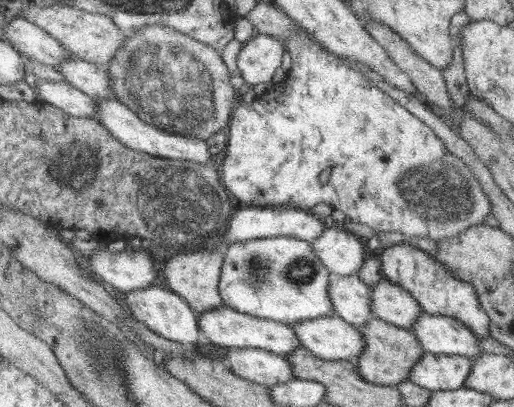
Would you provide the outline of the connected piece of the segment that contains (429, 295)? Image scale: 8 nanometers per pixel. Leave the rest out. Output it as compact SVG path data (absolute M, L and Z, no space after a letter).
M399 243L385 249L381 261L385 278L409 291L418 300L423 313L453 318L469 327L479 337L487 337L490 334L489 315L483 306L479 306L478 294L474 287L462 279L455 278L434 256L409 244Z

